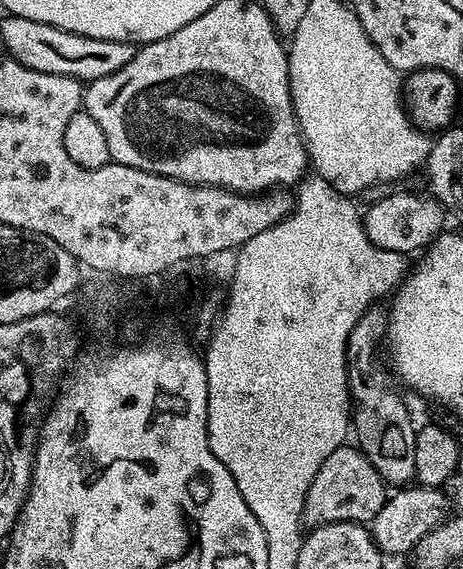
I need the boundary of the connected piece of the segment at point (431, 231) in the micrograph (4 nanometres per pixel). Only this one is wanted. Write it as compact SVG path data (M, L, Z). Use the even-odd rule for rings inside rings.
M395 191L362 212L363 228L369 241L382 251L395 251L404 257L410 256L410 251L422 252L444 234L443 215L445 208L434 195L410 195L407 191Z

